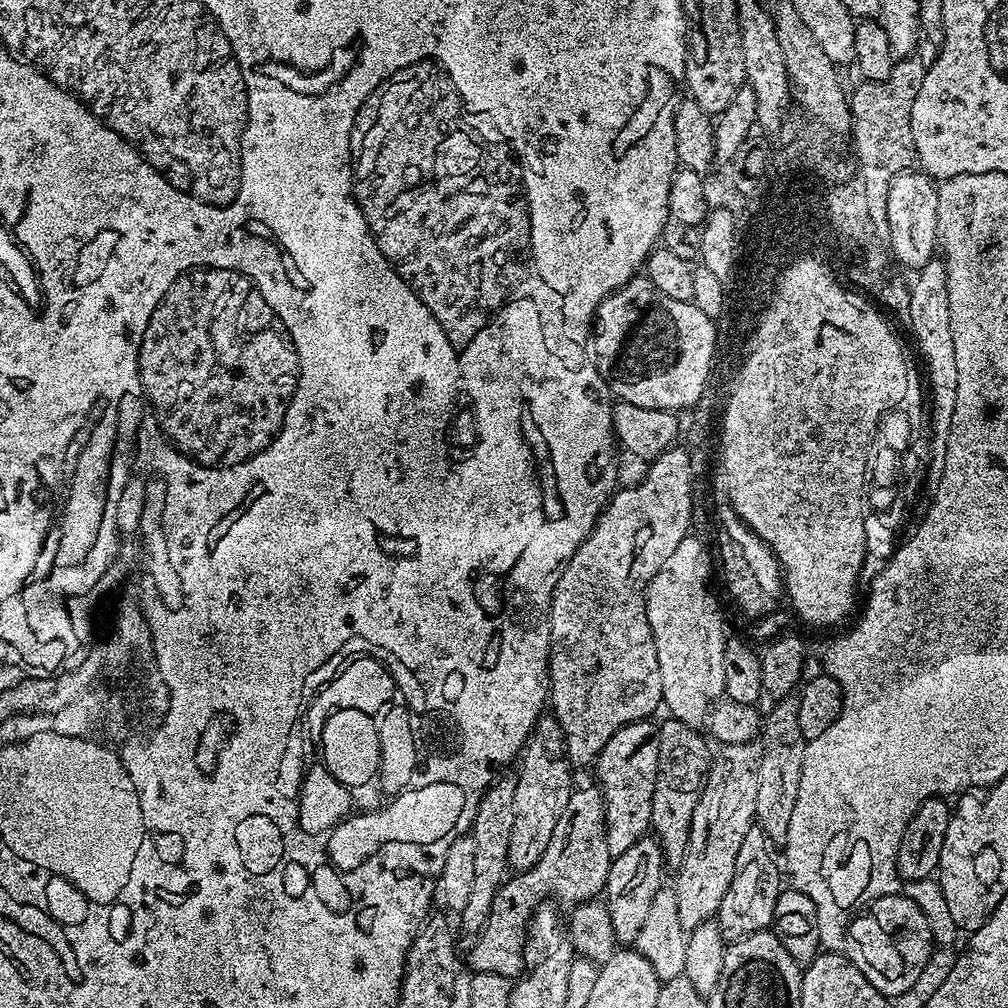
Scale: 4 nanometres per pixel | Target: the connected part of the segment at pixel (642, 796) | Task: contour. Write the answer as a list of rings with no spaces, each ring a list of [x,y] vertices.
[[[639,720],[619,728],[615,738],[604,747],[598,757],[598,784],[604,798],[604,812],[608,818],[608,845],[613,857],[626,854],[640,840],[645,839],[646,833],[652,827],[660,729],[648,720]]]

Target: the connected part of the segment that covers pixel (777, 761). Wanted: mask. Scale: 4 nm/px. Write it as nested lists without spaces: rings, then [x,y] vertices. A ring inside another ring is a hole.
[[[785,698],[771,706],[772,713],[767,713],[762,729],[764,753],[760,756],[760,768],[758,767],[756,820],[759,827],[760,824],[764,827],[763,835],[769,841],[784,842],[788,839],[788,827],[794,814],[794,806],[798,802],[798,782],[802,782],[802,758],[806,741],[802,726],[798,726],[799,699]]]

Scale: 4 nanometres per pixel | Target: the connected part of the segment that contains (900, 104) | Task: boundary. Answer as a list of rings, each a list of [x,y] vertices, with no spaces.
[[[915,55],[906,60],[897,60],[890,78],[860,82],[856,93],[853,91],[850,96],[856,136],[854,160],[858,165],[858,176],[864,179],[862,199],[877,226],[887,225],[892,185],[917,163],[912,111],[926,71],[925,61],[920,59],[919,55]]]

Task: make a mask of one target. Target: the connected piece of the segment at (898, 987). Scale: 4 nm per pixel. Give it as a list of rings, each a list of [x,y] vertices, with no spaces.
[[[897,894],[894,896],[883,896],[881,900],[876,900],[868,905],[852,921],[848,927],[848,938],[846,941],[846,955],[848,959],[866,974],[866,982],[874,986],[884,996],[895,998],[906,994],[914,982],[918,982],[918,974],[926,970],[926,962],[931,958],[934,951],[934,941],[930,922],[926,920],[926,914],[918,908],[915,902],[907,894]]]

